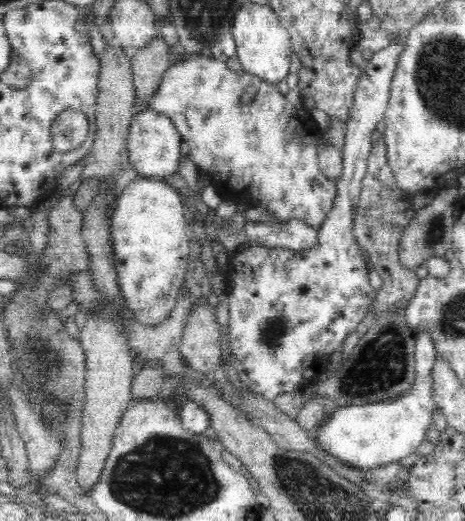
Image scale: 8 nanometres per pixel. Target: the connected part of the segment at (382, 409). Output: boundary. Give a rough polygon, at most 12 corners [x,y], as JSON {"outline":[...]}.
{"outline":[[417,330],[415,380],[397,398],[339,406],[313,432],[371,470],[433,427],[436,350]]}

